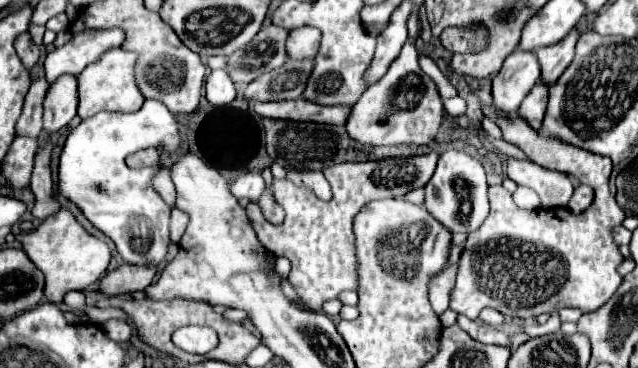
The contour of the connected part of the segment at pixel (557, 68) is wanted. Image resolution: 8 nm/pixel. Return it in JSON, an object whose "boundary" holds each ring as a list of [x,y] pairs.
{"boundary":[[[572,32],[572,36],[566,36],[566,40],[562,44],[550,46],[550,48],[540,48],[536,52],[538,56],[538,64],[542,70],[540,80],[546,82],[548,86],[552,86],[560,74],[566,70],[566,66],[572,62],[574,58],[574,46],[578,42],[578,32]]]}

